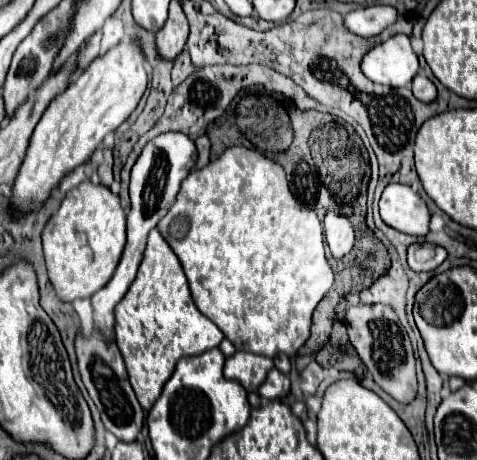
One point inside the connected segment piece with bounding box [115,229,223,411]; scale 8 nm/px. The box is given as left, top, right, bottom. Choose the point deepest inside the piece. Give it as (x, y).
(157, 323)

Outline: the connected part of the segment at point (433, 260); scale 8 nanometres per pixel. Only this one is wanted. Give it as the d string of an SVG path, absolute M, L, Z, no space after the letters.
M413 243L407 249L407 263L413 271L421 273L421 271L433 271L437 269L447 257L447 251L441 245L435 243Z

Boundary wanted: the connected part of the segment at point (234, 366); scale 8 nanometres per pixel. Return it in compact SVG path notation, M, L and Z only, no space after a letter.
M237 351L225 361L225 377L239 381L247 391L257 391L267 379L269 369L273 369L273 359L247 351Z

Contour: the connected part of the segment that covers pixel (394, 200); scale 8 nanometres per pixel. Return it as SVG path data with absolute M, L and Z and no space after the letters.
M387 185L381 195L379 209L381 219L401 233L417 237L425 237L429 233L431 213L425 201L409 185Z

